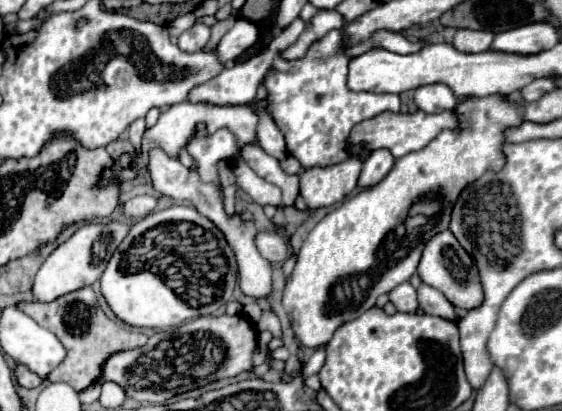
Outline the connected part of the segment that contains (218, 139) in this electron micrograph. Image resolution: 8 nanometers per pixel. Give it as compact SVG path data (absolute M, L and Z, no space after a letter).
M196 125L196 131L192 139L186 145L188 153L196 161L196 173L200 175L200 181L204 183L220 183L218 177L218 163L220 161L232 161L236 153L240 151L236 135L230 129L218 129L216 133L208 133L206 125Z

